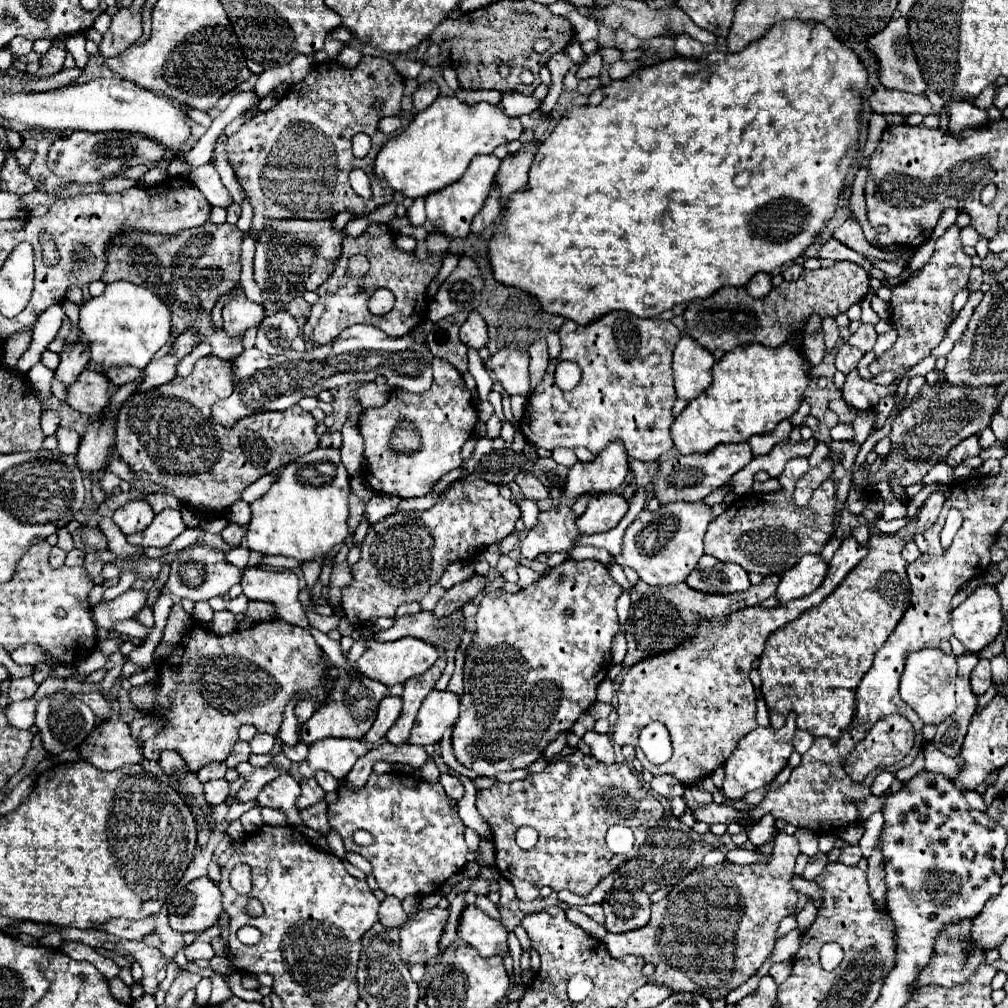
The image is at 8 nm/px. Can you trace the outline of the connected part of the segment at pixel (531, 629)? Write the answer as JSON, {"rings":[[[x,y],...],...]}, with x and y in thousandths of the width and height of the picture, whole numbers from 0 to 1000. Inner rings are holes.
{"rings":[[[563,554],[544,563],[528,581],[512,589],[488,585],[478,593],[472,609],[472,627],[462,645],[460,690],[448,728],[450,748],[456,758],[474,770],[524,762],[538,752],[540,742],[556,726],[567,724],[569,716],[591,696],[591,683],[605,665],[605,643],[613,627],[611,595],[615,589],[617,583],[605,571],[601,560]]]}

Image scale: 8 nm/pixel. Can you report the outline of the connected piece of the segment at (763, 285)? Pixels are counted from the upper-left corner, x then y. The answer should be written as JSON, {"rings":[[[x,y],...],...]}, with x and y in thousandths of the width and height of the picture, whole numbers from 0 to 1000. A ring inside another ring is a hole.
{"rings":[[[752,270],[752,272],[742,280],[740,288],[742,288],[742,292],[744,292],[746,296],[756,296],[756,294],[760,294],[760,292],[766,288],[766,274],[760,272],[760,270]]]}

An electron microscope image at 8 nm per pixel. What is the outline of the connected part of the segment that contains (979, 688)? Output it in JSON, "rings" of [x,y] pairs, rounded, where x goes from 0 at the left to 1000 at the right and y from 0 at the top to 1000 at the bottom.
{"rings":[[[972,655],[968,659],[968,663],[964,665],[962,671],[962,679],[964,679],[964,687],[968,690],[974,690],[982,681],[984,681],[984,667],[982,667],[982,655]]]}

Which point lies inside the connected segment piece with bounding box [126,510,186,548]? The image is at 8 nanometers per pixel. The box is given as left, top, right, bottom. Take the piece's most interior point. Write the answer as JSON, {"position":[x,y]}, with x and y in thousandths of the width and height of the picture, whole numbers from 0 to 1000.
{"position":[167,520]}

